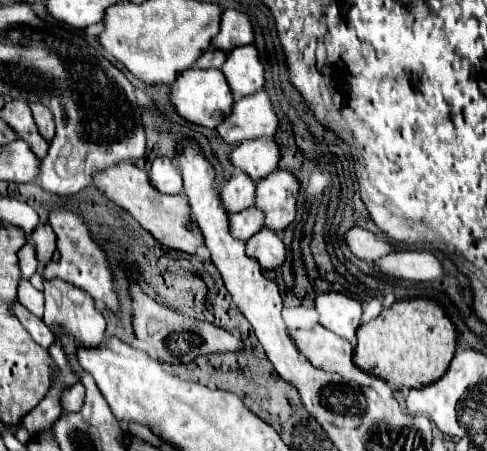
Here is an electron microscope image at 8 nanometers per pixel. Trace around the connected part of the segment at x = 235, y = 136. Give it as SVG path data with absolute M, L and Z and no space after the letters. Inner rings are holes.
M265 92L239 98L233 112L215 128L225 144L239 144L245 138L273 136L277 130L277 116Z

